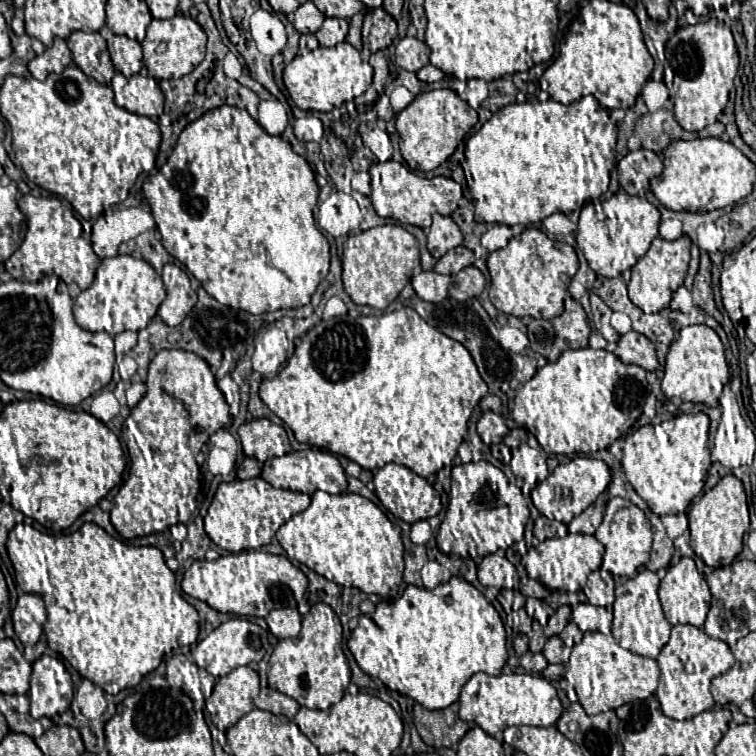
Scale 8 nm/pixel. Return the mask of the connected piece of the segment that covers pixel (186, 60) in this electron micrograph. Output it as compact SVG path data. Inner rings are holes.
M181 13L175 15L173 19L153 19L151 25L147 27L147 37L143 39L143 63L149 71L151 77L159 79L179 79L187 73L191 73L191 69L195 69L203 57L205 57L205 33L203 29L199 29L199 25L189 19L183 17Z

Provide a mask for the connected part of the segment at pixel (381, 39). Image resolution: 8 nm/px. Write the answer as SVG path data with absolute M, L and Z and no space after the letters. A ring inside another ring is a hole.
M371 9L365 15L361 35L363 47L369 47L371 53L387 49L397 37L397 22L383 9Z

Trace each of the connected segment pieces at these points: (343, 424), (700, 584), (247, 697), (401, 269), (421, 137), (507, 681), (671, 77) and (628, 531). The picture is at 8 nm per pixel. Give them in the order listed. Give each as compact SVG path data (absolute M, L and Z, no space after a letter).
M401 307L397 311L391 311L383 317L339 317L339 319L329 319L329 321L319 321L317 325L313 325L299 341L295 347L295 353L291 355L291 359L287 361L287 365L281 369L281 373L275 379L263 379L259 395L263 399L263 403L287 425L291 427L295 439L299 443L307 443L319 449L327 449L329 453L337 453L343 455L351 461L355 461L357 465L361 465L363 469L375 471L381 469L387 463L397 463L397 465L405 465L409 467L413 473L417 473L419 477L429 477L445 467L452 465L459 445L463 443L463 437L467 433L467 421L475 409L475 405L487 395L487 383L481 379L469 351L455 339L449 339L447 335L443 335L441 331L437 331L435 327L427 325L415 309L411 307Z
M683 557L677 565L667 569L667 573L665 573L665 577L661 579L661 585L659 585L659 599L661 599L661 605L663 605L665 617L671 625L687 623L687 625L695 625L699 629L703 627L705 617L709 613L709 605L711 605L711 593L709 593L707 581L697 571L693 559Z
M237 667L229 675L217 679L212 695L206 700L205 709L210 714L213 725L219 731L227 731L255 707L253 699L257 695L257 673L251 667Z
M381 225L357 235L343 243L343 285L345 293L357 305L385 309L397 299L401 289L409 283L413 269L419 265L419 243L401 225Z
M435 89L427 93L419 93L415 101L405 107L395 121L399 133L399 149L403 159L413 171L433 171L439 167L465 139L471 127L477 123L471 107L451 89Z
M475 673L463 687L459 697L459 717L467 723L479 725L485 733L497 735L505 727L511 725L533 725L533 727L551 727L561 717L563 705L557 697L555 687L543 677L535 677L529 673L517 675L497 675L491 677L487 673Z
M709 19L697 25L685 25L665 45L667 65L663 82L675 89L675 119L685 131L701 131L715 123L725 105L729 103L729 91L739 69L739 55L731 35L731 29L717 19Z
M621 497L609 499L605 519L597 527L595 537L597 537L597 541L601 541L605 545L601 569L607 569L613 577L631 577L639 567L643 567L649 561L651 523L645 517L645 513L637 505L633 505L629 499L621 499Z

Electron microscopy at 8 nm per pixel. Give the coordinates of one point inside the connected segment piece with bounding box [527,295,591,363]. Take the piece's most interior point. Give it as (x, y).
(549, 337)

